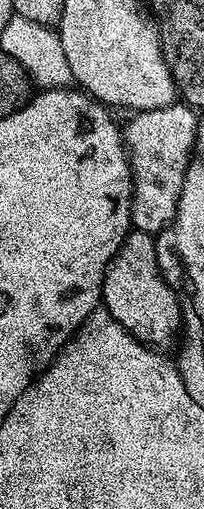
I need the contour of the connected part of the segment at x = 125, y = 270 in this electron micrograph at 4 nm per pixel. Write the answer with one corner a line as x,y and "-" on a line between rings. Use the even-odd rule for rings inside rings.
134,229
129,232
120,248
107,265
104,285
100,289
103,308
108,310
115,321
122,323
130,335
138,338
143,345
168,351
182,333
182,301
177,290
164,280
157,261
155,236

